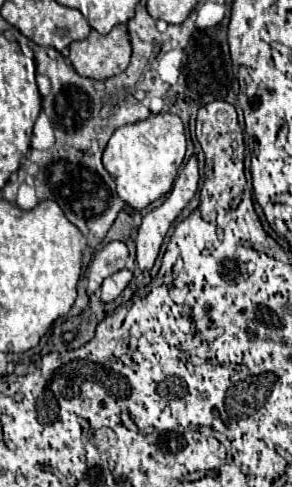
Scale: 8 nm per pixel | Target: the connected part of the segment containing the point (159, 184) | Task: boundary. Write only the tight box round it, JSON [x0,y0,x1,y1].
[103,113,187,209]

